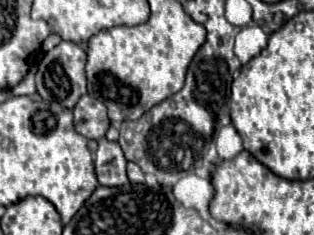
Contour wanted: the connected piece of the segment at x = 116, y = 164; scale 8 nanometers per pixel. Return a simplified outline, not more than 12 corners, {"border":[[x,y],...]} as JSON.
{"border":[[100,138],[94,152],[98,182],[128,182],[126,158],[118,142]]}

